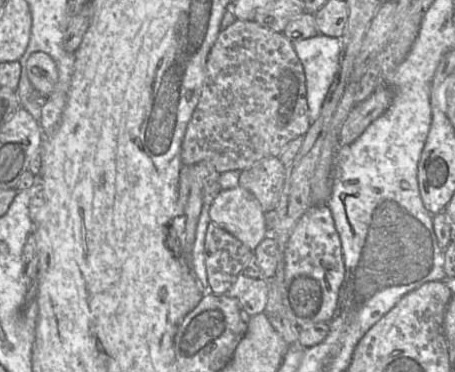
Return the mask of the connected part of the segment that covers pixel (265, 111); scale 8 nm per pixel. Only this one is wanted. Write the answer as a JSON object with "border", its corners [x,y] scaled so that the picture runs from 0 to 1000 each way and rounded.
{"border":[[[519,51],[505,70],[486,78],[479,99],[459,137],[453,161],[453,199],[444,245],[431,293],[411,336],[411,347],[398,392],[400,446],[424,446],[437,435],[457,435],[470,446],[481,465],[508,457],[532,460],[571,430],[587,422],[613,422],[626,392],[644,374],[673,360],[684,339],[679,293],[673,263],[673,212],[662,164],[657,161],[644,116],[618,86],[589,78],[563,56]]]}

